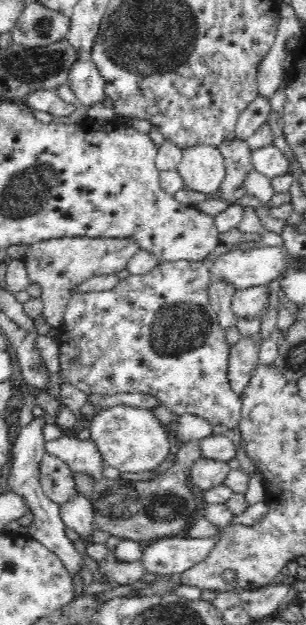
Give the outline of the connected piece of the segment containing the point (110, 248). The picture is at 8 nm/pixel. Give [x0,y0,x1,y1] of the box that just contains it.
[22,236,140,328]

